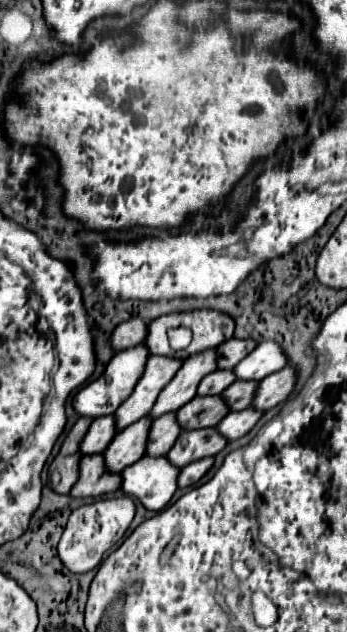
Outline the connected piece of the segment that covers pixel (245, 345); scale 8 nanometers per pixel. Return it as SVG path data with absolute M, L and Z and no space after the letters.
M231 338L219 346L219 368L235 368L253 348L257 346L255 340L239 340Z

